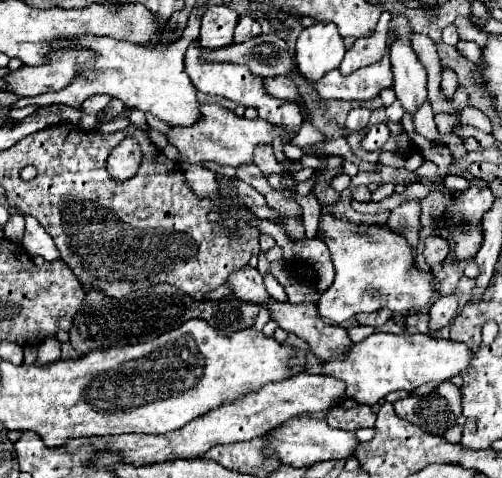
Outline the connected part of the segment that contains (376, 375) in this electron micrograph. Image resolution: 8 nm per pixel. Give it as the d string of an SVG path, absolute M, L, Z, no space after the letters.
M373 333L361 343L351 345L351 353L343 361L327 361L323 365L325 375L333 375L347 383L347 397L363 405L375 405L393 391L411 391L423 383L443 383L451 377L467 371L475 355L461 341L437 339L429 333L393 335Z

